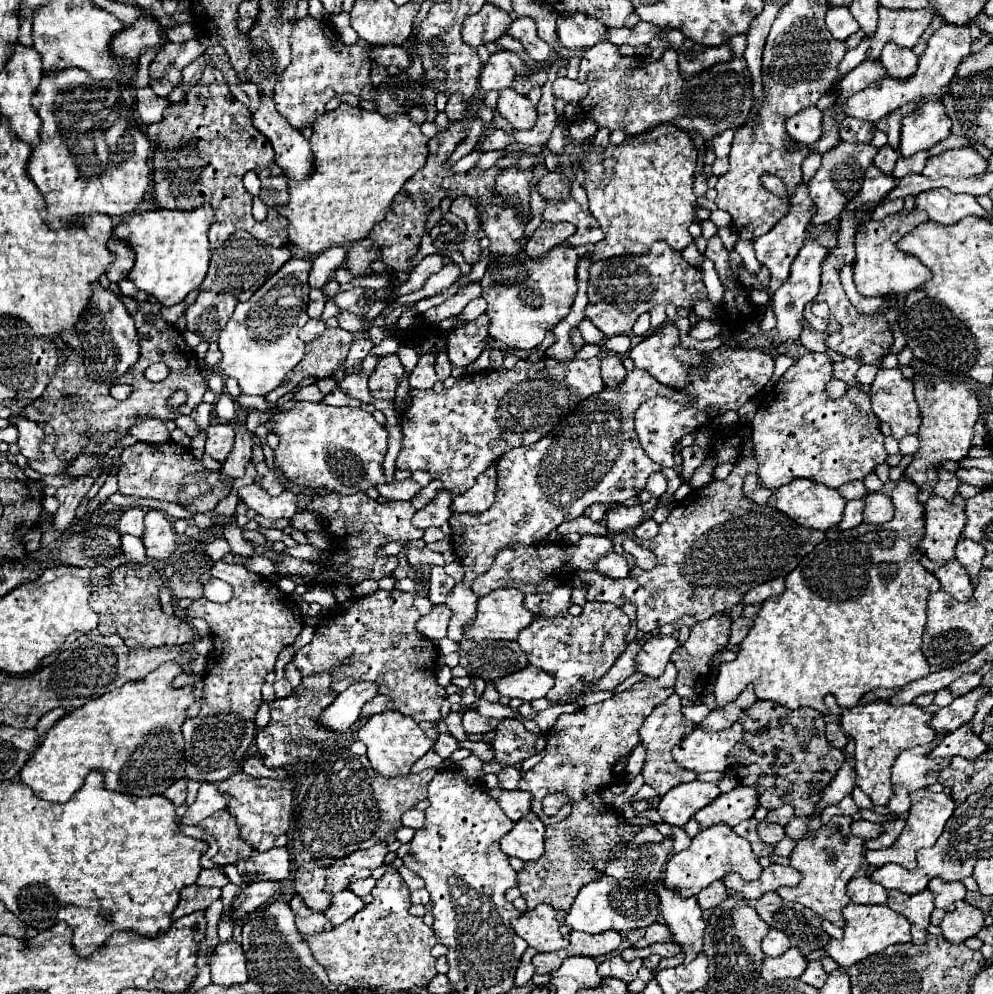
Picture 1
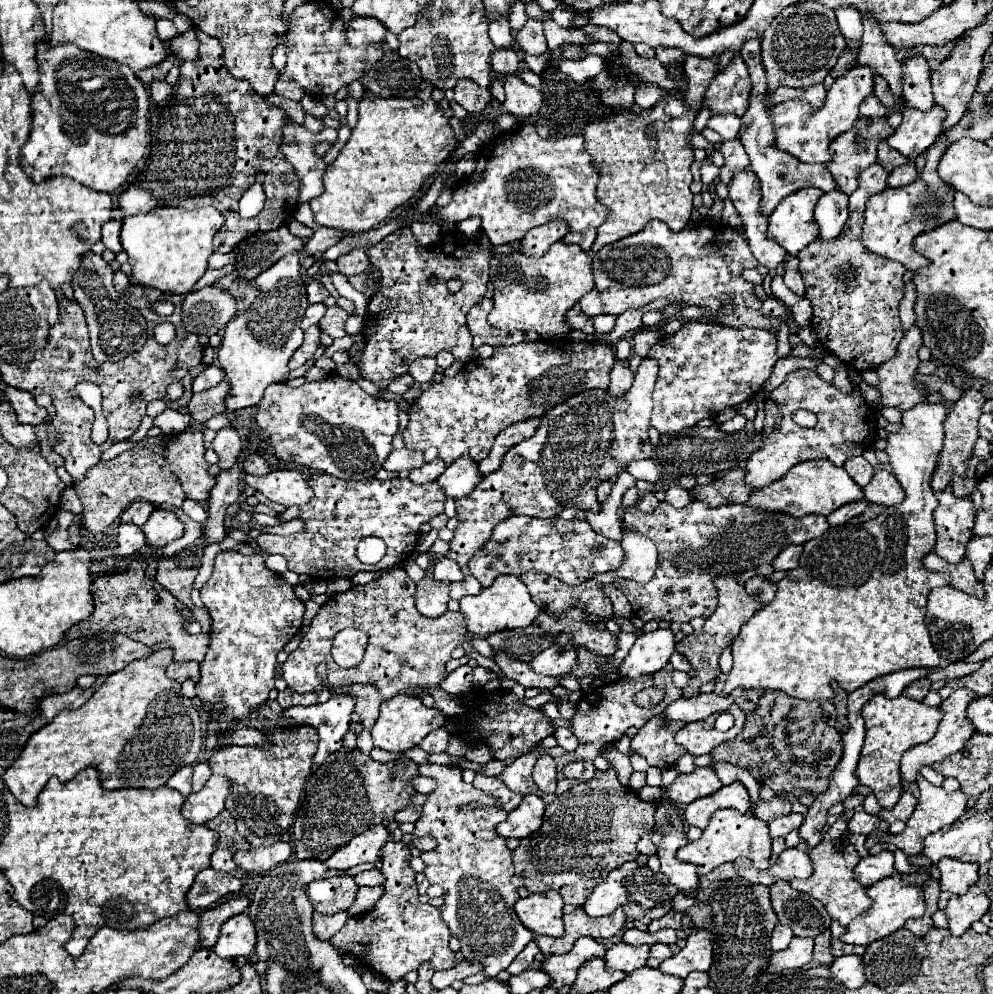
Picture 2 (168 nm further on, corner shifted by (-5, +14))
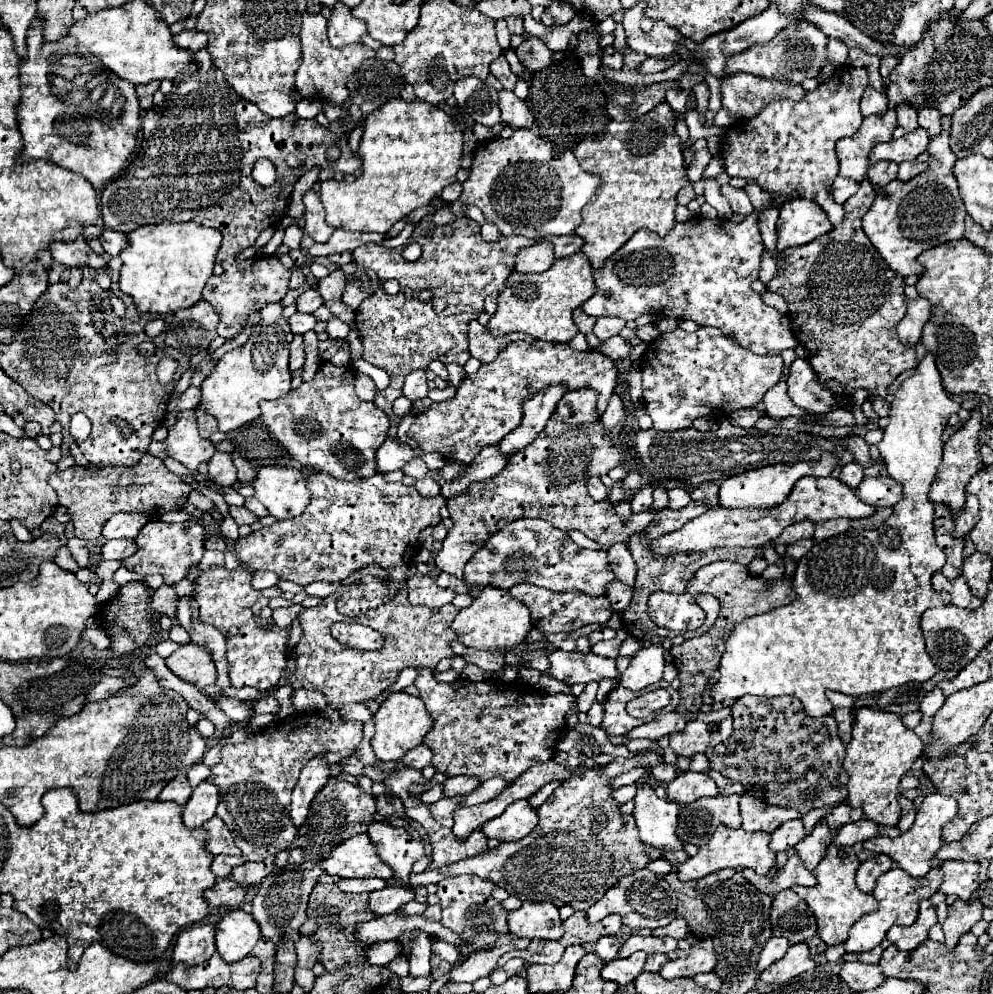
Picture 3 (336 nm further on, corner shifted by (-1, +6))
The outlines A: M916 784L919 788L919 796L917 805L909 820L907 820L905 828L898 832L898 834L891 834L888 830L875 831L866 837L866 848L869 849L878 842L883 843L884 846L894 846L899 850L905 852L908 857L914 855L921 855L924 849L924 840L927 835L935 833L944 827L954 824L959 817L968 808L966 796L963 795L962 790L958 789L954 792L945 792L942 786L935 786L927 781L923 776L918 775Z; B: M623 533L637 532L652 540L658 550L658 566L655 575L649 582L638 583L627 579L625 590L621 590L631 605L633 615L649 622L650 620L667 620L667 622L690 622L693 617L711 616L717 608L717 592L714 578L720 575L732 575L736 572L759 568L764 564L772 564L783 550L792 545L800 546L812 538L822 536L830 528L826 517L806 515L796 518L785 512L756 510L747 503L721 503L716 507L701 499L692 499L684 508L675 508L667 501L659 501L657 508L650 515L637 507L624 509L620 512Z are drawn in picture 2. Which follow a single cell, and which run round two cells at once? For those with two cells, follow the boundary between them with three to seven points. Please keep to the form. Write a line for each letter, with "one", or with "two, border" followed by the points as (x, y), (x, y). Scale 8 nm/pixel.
A: one
B: one

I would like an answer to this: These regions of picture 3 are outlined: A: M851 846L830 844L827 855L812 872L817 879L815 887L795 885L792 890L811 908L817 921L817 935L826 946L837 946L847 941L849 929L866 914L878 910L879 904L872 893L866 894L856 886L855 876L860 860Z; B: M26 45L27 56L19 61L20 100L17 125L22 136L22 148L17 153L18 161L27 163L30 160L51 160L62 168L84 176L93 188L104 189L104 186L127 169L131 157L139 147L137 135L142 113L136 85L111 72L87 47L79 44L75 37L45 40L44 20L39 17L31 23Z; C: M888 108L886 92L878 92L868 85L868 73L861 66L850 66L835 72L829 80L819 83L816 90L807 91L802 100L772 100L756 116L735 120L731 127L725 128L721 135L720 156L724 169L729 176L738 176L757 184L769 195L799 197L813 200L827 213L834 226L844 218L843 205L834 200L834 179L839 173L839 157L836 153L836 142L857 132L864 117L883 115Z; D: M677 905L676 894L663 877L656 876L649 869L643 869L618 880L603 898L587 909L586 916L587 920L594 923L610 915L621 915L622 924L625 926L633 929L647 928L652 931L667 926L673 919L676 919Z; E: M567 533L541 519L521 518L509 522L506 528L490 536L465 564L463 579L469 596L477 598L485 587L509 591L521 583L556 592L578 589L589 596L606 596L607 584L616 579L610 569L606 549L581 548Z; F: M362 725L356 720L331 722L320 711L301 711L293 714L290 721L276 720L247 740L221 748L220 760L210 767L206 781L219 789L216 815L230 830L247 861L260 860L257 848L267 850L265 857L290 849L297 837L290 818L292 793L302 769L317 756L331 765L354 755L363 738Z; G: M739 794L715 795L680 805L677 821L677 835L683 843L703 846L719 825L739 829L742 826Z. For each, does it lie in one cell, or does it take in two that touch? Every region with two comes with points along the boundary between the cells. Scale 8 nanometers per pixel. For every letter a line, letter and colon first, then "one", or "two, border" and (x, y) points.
A: one
B: one
C: two, border (867, 84), (859, 102), (859, 108), (863, 117)
D: one
E: one
F: one
G: one

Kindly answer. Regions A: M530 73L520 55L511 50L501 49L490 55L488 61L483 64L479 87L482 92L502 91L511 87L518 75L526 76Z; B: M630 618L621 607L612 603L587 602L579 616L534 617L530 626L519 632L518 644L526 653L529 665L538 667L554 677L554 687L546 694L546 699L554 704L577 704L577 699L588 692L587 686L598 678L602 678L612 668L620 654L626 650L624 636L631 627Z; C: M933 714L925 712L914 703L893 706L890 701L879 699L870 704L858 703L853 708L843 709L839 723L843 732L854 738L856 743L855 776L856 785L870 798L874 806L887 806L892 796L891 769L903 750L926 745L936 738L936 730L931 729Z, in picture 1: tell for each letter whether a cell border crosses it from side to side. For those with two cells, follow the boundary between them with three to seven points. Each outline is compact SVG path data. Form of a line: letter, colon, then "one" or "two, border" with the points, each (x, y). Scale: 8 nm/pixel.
A: one
B: one
C: one

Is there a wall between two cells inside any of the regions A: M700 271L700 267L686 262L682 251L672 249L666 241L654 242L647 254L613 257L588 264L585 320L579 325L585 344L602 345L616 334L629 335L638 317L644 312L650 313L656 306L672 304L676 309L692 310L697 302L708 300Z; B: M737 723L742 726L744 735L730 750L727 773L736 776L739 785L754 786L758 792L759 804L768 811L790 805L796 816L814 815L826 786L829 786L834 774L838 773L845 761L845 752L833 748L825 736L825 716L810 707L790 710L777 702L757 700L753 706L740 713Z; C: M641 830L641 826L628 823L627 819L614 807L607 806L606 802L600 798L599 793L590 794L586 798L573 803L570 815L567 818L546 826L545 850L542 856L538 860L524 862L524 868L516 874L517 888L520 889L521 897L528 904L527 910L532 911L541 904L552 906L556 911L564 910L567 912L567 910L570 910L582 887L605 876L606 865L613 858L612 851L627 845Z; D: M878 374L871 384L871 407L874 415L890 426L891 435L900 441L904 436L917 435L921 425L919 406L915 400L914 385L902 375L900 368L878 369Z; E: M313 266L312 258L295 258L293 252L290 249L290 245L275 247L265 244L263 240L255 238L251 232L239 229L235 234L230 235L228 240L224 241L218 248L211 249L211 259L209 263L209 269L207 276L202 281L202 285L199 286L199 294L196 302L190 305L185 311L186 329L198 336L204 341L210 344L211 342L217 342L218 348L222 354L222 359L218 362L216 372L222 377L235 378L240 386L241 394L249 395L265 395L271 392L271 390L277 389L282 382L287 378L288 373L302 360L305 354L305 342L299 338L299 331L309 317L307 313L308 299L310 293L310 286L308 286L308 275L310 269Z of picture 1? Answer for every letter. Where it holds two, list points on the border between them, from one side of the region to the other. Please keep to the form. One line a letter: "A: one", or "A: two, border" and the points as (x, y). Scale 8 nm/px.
A: two, border (585, 319), (597, 327), (607, 338)
B: one
C: one
D: one
E: two, border (292, 257), (255, 292), (233, 309), (233, 312), (219, 332), (217, 341)

